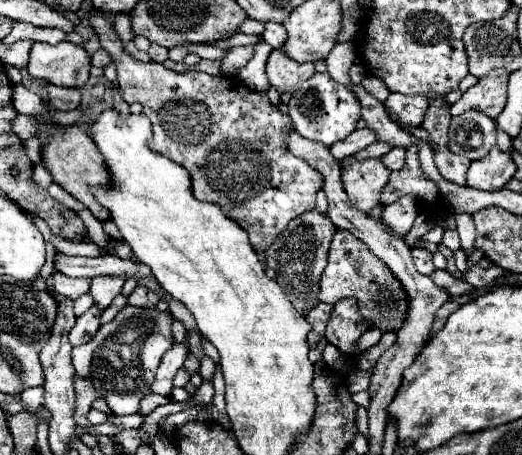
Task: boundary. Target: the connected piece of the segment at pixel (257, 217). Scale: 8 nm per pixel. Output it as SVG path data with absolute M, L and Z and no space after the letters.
M93 17L93 25L99 33L103 49L111 53L113 63L117 65L117 79L123 91L123 99L127 103L141 103L143 113L153 123L151 149L183 165L191 173L193 195L199 201L221 205L227 217L239 221L241 227L249 233L249 241L257 253L265 251L291 219L315 207L315 195L323 187L323 175L319 175L319 171L313 169L305 159L291 155L291 151L287 149L287 129L293 129L293 123L289 115L283 115L269 103L267 95L247 91L247 87L239 83L239 77L213 77L199 71L177 73L155 61L141 63L123 49L121 39L107 21Z

